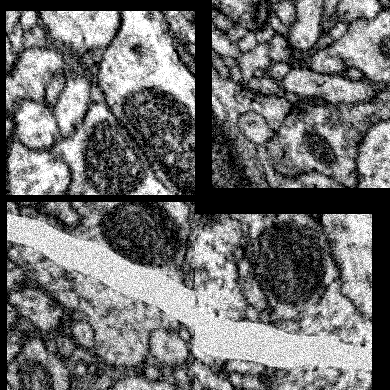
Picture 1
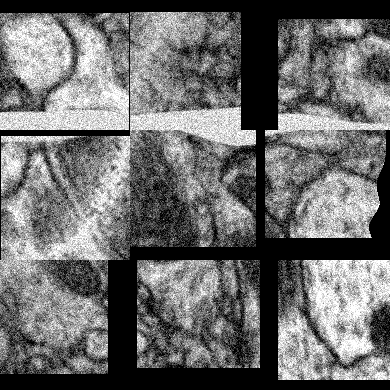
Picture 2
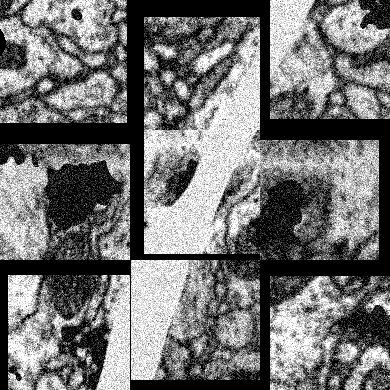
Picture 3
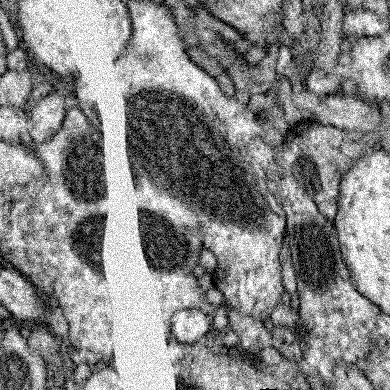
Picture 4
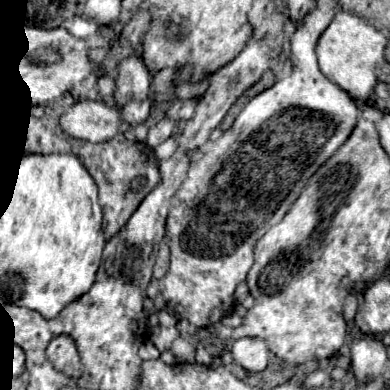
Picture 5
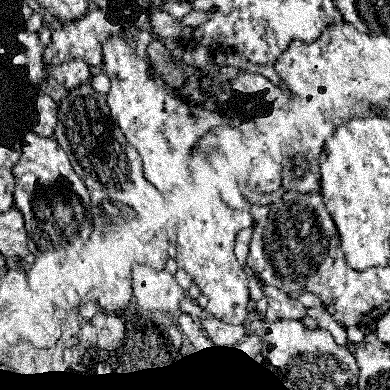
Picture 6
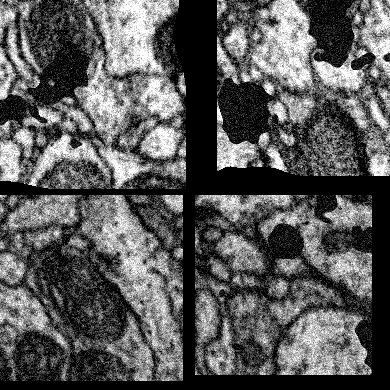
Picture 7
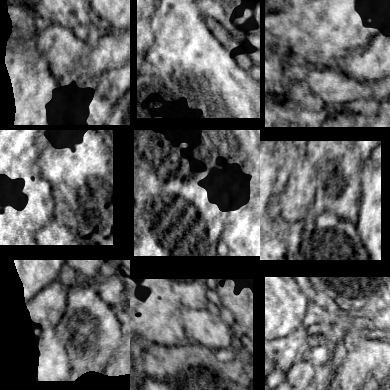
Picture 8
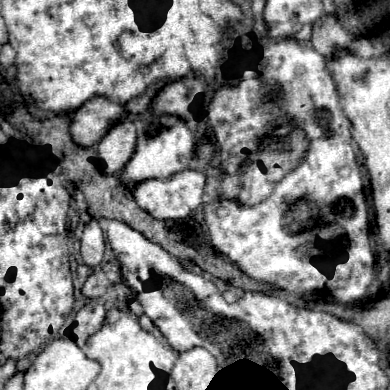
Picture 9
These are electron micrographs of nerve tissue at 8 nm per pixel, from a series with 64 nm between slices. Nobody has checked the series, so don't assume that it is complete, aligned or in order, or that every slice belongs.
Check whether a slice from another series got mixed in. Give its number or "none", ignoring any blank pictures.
9

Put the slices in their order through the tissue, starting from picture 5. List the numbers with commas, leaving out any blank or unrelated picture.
5, 2, 4, 1, 3, 8, 7, 6

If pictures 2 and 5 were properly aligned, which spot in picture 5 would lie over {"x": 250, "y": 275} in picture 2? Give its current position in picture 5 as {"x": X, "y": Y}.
{"x": 137, "y": 284}

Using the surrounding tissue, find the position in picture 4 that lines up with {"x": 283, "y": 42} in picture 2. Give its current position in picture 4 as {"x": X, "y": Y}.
{"x": 315, "y": 32}

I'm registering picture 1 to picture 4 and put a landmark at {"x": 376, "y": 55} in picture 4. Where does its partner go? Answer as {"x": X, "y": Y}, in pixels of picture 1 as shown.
{"x": 377, "y": 36}

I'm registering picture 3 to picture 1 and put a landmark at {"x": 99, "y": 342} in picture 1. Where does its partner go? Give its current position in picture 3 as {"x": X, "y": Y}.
{"x": 312, "y": 355}

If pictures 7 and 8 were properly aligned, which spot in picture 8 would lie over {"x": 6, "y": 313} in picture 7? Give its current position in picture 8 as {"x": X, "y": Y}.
{"x": 66, "y": 160}

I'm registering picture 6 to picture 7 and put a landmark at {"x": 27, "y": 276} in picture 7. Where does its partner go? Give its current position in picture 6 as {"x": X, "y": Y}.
{"x": 53, "y": 121}

